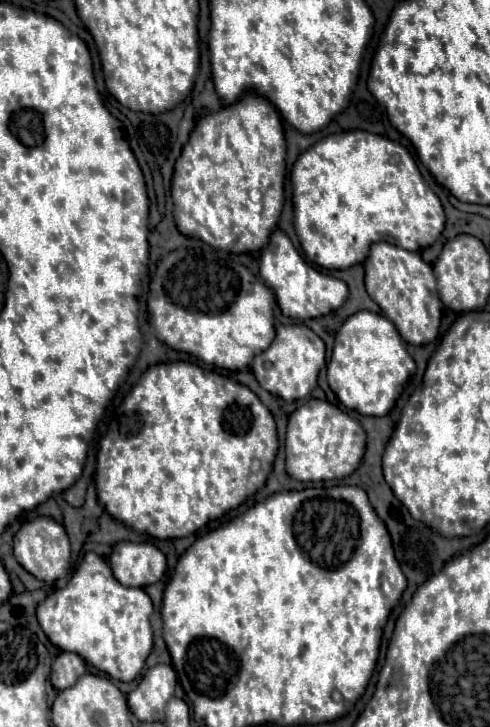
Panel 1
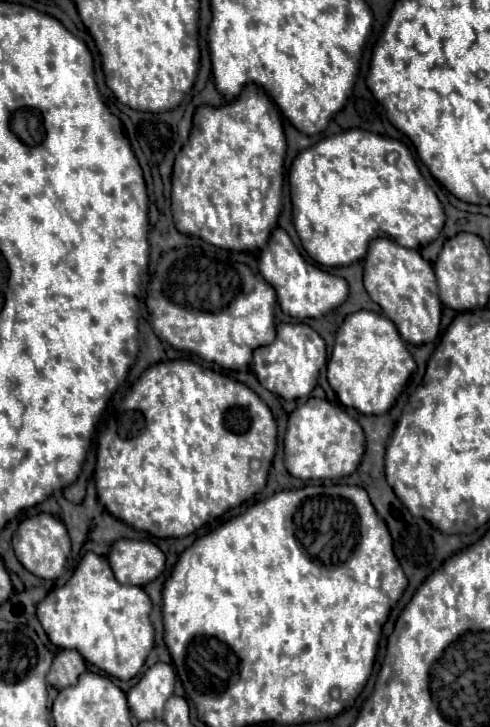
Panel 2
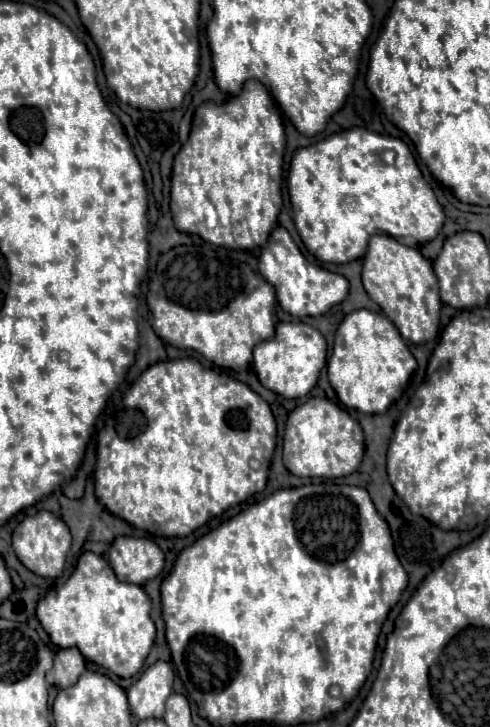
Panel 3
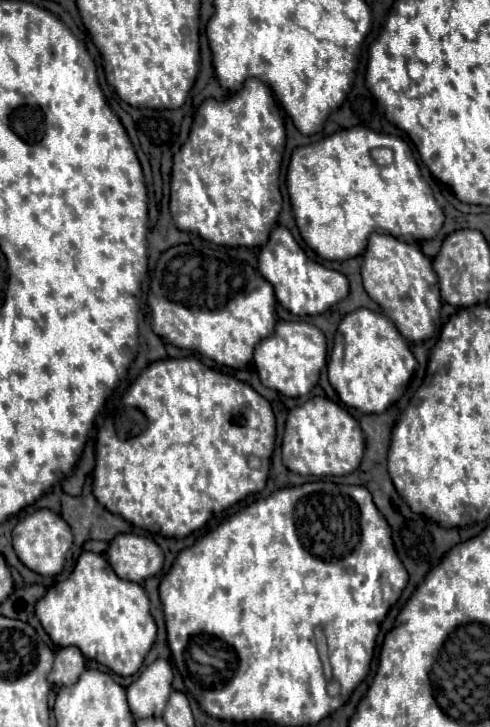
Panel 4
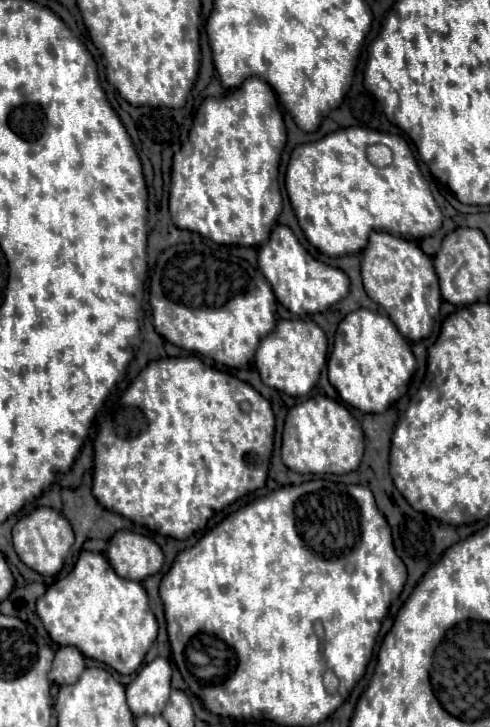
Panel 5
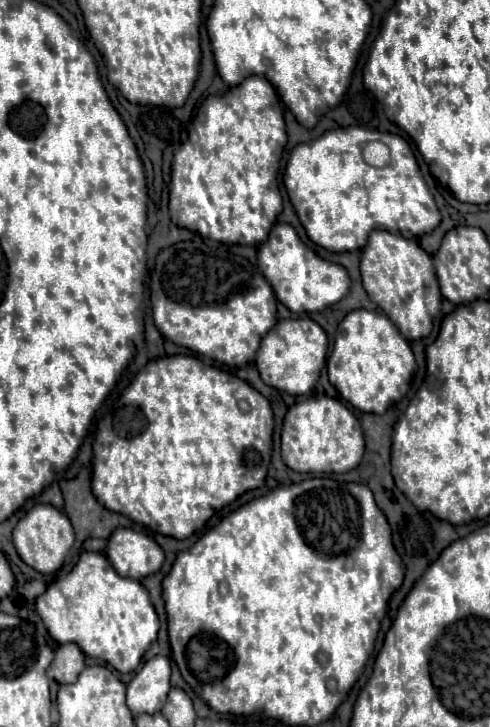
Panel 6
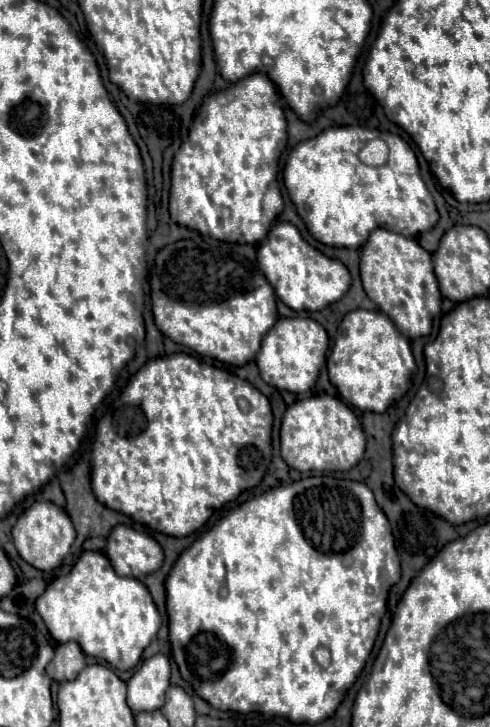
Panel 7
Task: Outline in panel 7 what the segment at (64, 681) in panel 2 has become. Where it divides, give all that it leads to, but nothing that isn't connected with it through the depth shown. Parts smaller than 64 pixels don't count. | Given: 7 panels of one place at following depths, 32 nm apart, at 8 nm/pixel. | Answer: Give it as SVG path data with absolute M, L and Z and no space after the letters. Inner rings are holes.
M66 642L56 648L56 656L52 658L52 664L48 664L48 676L56 682L74 680L84 666L86 660L82 648L76 642Z

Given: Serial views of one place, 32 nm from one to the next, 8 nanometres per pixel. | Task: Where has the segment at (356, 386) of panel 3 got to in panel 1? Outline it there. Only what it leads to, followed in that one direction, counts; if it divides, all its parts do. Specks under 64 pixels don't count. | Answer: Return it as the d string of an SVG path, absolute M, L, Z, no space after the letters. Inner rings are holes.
M362 310L352 314L336 334L336 344L328 362L328 384L346 408L364 416L384 416L394 406L414 370L416 364L394 324L382 314Z

